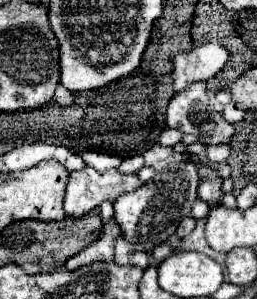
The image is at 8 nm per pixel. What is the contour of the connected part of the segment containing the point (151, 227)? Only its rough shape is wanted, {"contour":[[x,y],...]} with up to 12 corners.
{"contour":[[174,162],[114,202],[136,250],[176,232],[196,202],[196,166]]}

